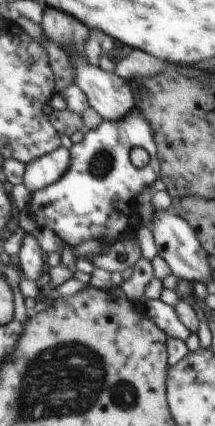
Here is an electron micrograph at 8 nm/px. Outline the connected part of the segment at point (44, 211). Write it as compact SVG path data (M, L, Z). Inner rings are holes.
M134 107L134 109L130 113L127 113L120 121L98 120L96 126L91 130L84 129L82 139L80 139L77 144L72 144L67 150L69 151L69 164L67 170L56 181L53 181L51 184L45 185L43 188L37 189L30 194L26 208L33 214L37 227L50 230L55 236L58 236L63 242L66 242L67 245L71 247L82 243L82 241L88 241L88 239L116 242L116 239L120 239L122 233L126 233L128 229L135 229L136 233L136 229L140 227L140 224L138 215L136 215L136 211L134 211L134 207L136 207L136 199L134 199L134 197L136 197L144 187L148 187L150 183L157 181L160 176L160 161L157 159L156 141L148 119ZM133 147L142 147L149 155L149 161L143 167L136 168L135 166L132 166L132 163L128 159L128 152Z

